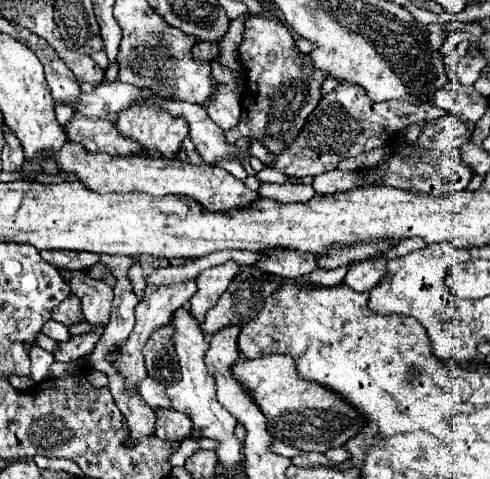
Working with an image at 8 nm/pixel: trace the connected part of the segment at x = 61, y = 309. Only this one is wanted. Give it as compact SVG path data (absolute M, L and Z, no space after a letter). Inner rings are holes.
M76 296L66 298L60 306L56 306L52 310L52 318L62 322L62 324L66 324L66 326L74 324L76 320L82 320L84 316L82 316L82 308L80 308L80 300Z

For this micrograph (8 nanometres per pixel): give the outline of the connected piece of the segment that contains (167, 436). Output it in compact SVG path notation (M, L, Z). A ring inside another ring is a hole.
M156 410L156 436L160 440L178 442L182 444L186 438L190 438L192 432L192 420L176 410Z

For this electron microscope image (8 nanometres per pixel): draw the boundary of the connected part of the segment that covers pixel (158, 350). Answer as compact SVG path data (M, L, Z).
M172 322L164 328L158 328L144 346L144 360L148 376L160 380L164 388L176 384L180 380L180 364L176 360L176 348L172 344L174 328Z

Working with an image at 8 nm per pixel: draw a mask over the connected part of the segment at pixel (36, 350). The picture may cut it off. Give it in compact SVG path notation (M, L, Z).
M32 346L30 360L32 360L32 376L30 378L40 382L40 380L44 380L48 376L48 368L54 362L54 354L42 350L40 346Z

